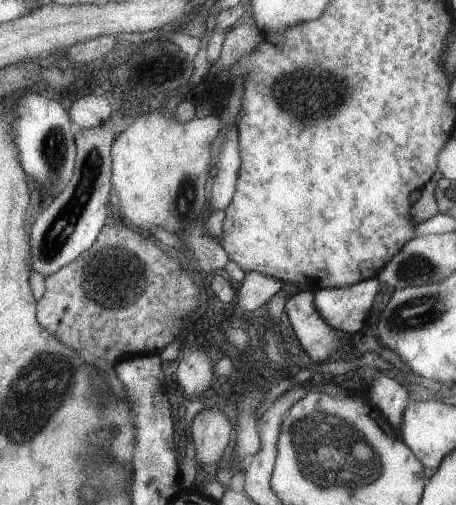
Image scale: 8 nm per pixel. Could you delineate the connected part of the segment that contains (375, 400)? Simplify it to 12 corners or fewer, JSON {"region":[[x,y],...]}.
{"region":[[377,370],[369,405],[399,431],[409,390]]}

